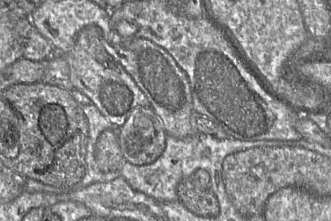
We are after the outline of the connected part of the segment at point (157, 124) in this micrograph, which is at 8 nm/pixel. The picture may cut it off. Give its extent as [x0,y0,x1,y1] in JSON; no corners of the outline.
[117,106,167,166]

